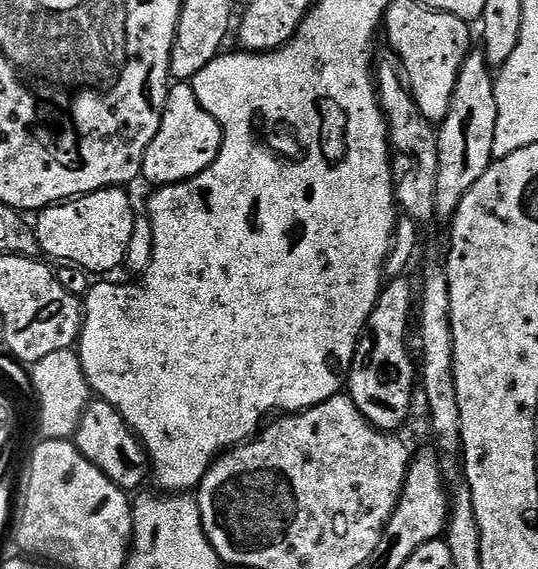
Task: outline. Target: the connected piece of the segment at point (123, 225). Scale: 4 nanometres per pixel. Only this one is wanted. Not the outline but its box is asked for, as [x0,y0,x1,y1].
[35,186,138,272]

